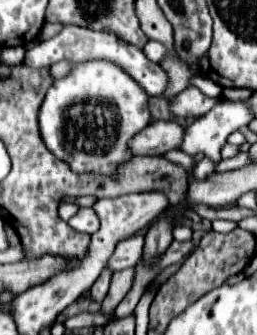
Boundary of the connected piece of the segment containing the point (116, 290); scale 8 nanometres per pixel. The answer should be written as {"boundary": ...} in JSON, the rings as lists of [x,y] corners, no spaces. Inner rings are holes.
{"boundary":[[[124,269],[124,271],[116,271],[110,283],[110,291],[106,295],[106,299],[102,301],[102,313],[108,315],[116,309],[116,305],[124,299],[124,295],[128,293],[130,285],[132,285],[132,277],[134,277],[134,269]]]}

